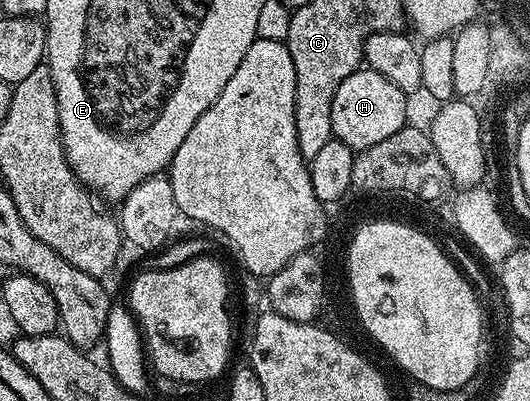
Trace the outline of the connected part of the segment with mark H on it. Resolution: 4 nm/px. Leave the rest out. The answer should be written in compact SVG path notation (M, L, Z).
M369 69L354 71L336 89L336 97L332 97L332 129L334 138L344 141L344 145L353 147L355 152L365 147L380 145L392 133L407 126L406 103L408 97L388 77L380 77L380 73Z

